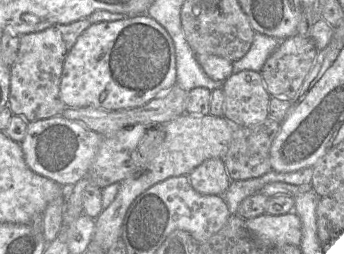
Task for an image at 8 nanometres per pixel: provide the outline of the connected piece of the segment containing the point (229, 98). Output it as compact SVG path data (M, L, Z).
M260 72L233 73L222 84L224 117L233 125L251 127L269 118L271 95Z

